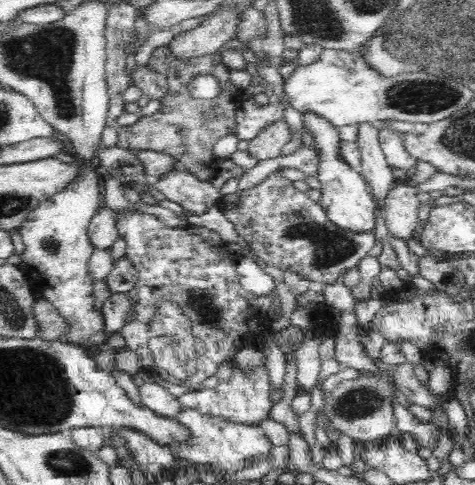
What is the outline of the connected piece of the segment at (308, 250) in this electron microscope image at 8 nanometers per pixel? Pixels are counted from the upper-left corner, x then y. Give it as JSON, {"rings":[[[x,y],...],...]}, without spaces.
{"rings":[[[279,169],[275,172],[254,189],[239,194],[241,197],[239,207],[223,204],[227,218],[233,220],[239,235],[251,245],[256,257],[261,258],[267,265],[273,265],[281,271],[299,273],[305,279],[313,281],[334,282],[339,280],[338,277],[343,270],[359,265],[360,260],[371,251],[375,245],[374,230],[359,232],[336,226],[326,216],[325,208],[309,198],[308,193],[295,189],[293,182],[283,177],[283,170]]]}

